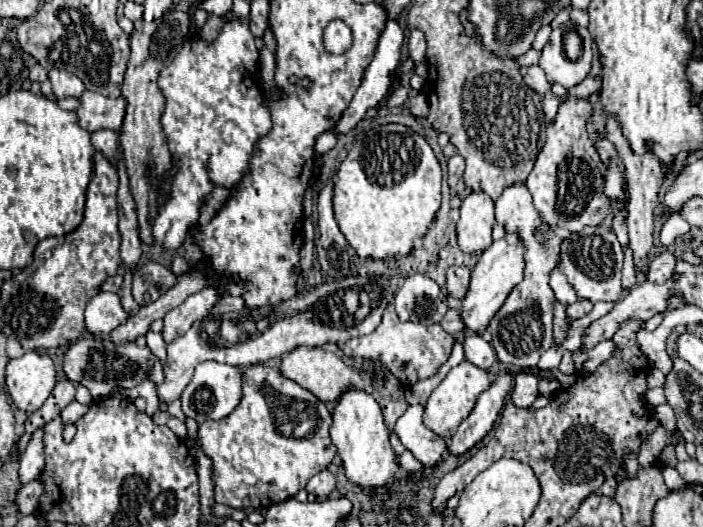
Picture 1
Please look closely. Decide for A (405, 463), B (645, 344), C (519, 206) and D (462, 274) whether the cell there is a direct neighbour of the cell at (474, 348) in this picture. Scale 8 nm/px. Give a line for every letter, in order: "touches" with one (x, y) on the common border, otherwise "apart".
A: apart
B: apart
C: touches (494, 350)
D: apart

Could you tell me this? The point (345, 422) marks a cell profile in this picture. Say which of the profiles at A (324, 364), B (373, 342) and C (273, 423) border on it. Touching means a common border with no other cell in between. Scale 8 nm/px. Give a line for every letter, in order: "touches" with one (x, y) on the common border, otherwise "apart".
A: touches (372, 397)
B: apart
C: touches (330, 436)

